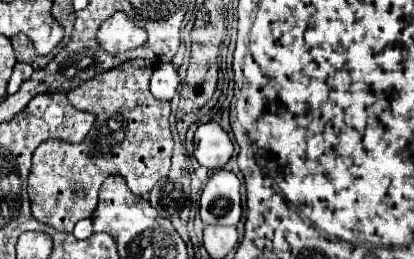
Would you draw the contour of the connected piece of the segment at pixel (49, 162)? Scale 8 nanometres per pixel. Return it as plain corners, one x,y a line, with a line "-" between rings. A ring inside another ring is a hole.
132,59
122,63
116,69
104,71
100,75
96,75
90,81
84,81
80,87
68,91
68,101
74,105
78,103
96,103
96,107
92,109
92,105
84,105
88,107
88,113
96,115
94,127
88,133
88,137
80,143
80,145
68,145
66,141
58,141
58,139
50,139
44,141
32,155
32,171
28,177
28,195
30,195
30,205
32,205
32,215
40,221
40,223
48,223
54,229
60,231
72,231
76,221
90,217
96,209
98,203
98,191
100,185
104,183
106,177
110,175
124,175
126,183
130,187
130,191
134,195
148,195
150,189
154,187
154,183
168,175
170,171
170,157
172,157
172,131
170,131
170,123
168,123
168,115
170,115
170,103
168,101
158,101
152,97
150,89
148,89
148,81
150,75
154,71
154,65
146,59

